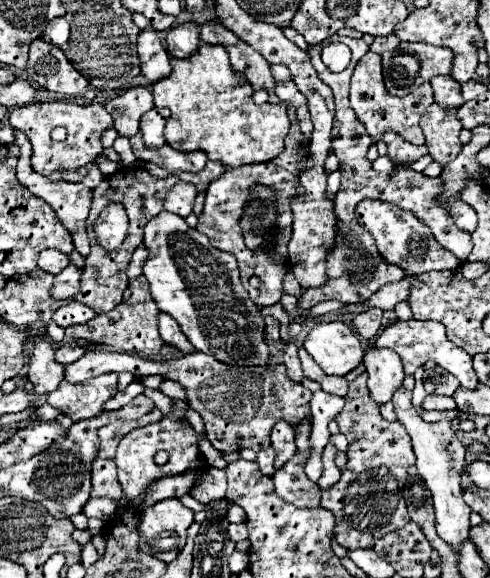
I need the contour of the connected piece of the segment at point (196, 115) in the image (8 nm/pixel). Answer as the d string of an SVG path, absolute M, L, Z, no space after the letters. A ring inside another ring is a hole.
M202 42L200 50L190 58L172 58L170 60L172 72L168 78L162 78L152 86L154 106L156 108L170 108L172 116L166 122L166 142L174 150L190 152L202 150L208 154L210 160L218 160L228 168L254 164L254 162L268 162L276 158L284 150L284 138L290 128L290 120L286 116L286 106L280 104L254 104L252 100L252 86L248 78L234 70L224 46L212 46Z

